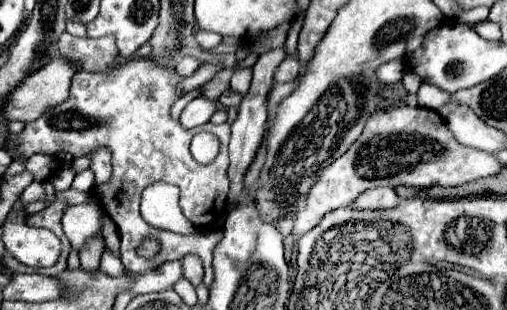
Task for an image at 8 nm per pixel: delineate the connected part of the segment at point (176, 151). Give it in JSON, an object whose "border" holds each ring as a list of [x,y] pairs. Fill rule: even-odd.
{"border":[[[131,59],[123,65],[113,67],[107,73],[85,73],[79,71],[73,81],[71,81],[71,95],[65,103],[61,103],[59,107],[47,111],[43,117],[31,121],[25,125],[25,129],[17,135],[17,145],[23,153],[57,153],[57,143],[71,143],[71,131],[87,131],[85,133],[85,145],[87,147],[109,147],[113,153],[113,175],[111,175],[111,183],[103,183],[103,187],[93,189],[95,197],[101,201],[103,209],[107,211],[107,215],[113,219],[113,223],[119,229],[119,237],[121,237],[120,259],[125,269],[133,271],[133,273],[145,273],[151,271],[155,267],[159,267],[161,263],[167,261],[175,261],[177,257],[183,257],[187,253],[197,253],[201,255],[201,251],[205,251],[205,247],[211,247],[209,243],[191,243],[191,237],[183,237],[183,235],[173,235],[161,229],[151,227],[149,223],[143,221],[143,217],[139,215],[139,201],[141,201],[141,193],[143,189],[153,183],[163,179],[166,182],[177,182],[180,189],[179,205],[185,217],[193,223],[193,225],[209,225],[217,219],[223,217],[225,213],[225,205],[227,205],[227,191],[229,191],[229,179],[227,179],[227,163],[229,163],[229,153],[227,153],[227,145],[229,145],[229,123],[223,125],[213,125],[213,123],[205,123],[201,125],[201,131],[211,131],[221,139],[221,153],[217,155],[215,163],[211,165],[199,165],[193,155],[189,153],[189,143],[193,139],[195,133],[199,133],[199,129],[183,129],[179,121],[175,121],[171,117],[171,107],[177,99],[183,97],[183,93],[177,89],[181,81],[181,75],[173,69],[173,67],[165,67],[159,65],[151,59]],[[143,237],[159,237],[163,239],[163,253],[159,253],[155,259],[141,259],[137,255],[137,245],[143,241]]]}

